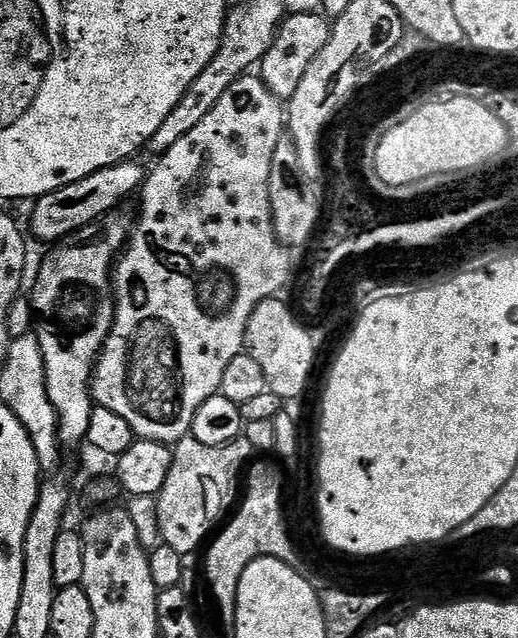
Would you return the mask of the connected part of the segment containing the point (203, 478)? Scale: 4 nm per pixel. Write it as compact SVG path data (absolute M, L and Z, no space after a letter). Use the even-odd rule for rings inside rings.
M192 434L177 441L173 448L171 474L167 474L167 482L163 482L163 490L156 496L161 540L167 546L171 546L171 550L175 550L180 556L188 552L196 552L201 548L201 543L204 545L210 539L211 533L218 527L217 519L225 511L228 513L234 507L233 499L236 496L238 499L239 496L239 488L237 492L237 479L240 476L242 479L243 469L250 463L253 455L254 451L251 442L247 442L244 434L223 446L203 446L203 442L199 442Z

